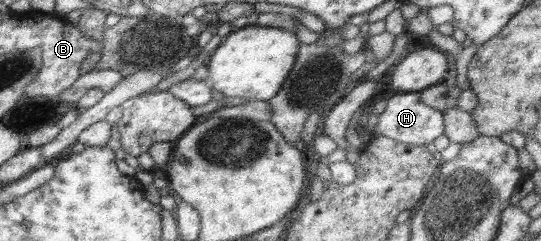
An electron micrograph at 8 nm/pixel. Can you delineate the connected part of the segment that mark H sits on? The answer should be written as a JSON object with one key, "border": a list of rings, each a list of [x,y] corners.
{"border":[[[399,92],[389,97],[384,110],[379,113],[378,120],[373,126],[373,135],[381,135],[393,141],[409,145],[426,146],[428,143],[444,134],[442,111],[437,111],[421,102],[419,92]]]}

